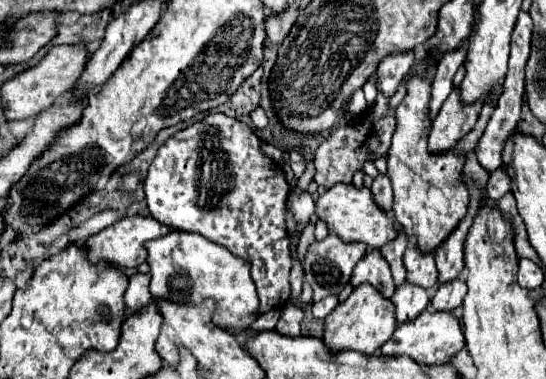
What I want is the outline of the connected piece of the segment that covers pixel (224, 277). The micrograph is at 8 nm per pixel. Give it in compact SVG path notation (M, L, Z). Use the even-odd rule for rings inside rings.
M174 231L166 237L158 237L150 241L146 249L150 251L150 293L156 301L200 305L210 297L218 305L218 311L212 317L214 323L224 329L234 329L238 335L260 317L258 293L250 277L250 263L246 259L234 257L228 249L206 241L198 233L186 231Z

